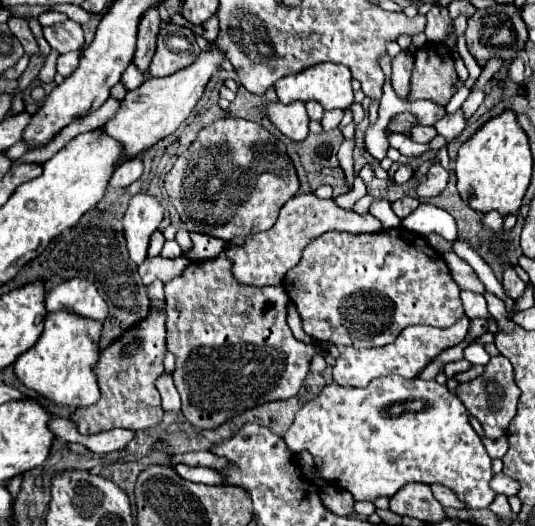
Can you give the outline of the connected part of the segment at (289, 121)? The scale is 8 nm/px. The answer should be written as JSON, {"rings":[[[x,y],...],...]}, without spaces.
{"rings":[[[268,102],[268,104],[262,104],[260,110],[286,138],[300,142],[308,136],[310,118],[308,118],[304,102],[294,102],[294,104]]]}

